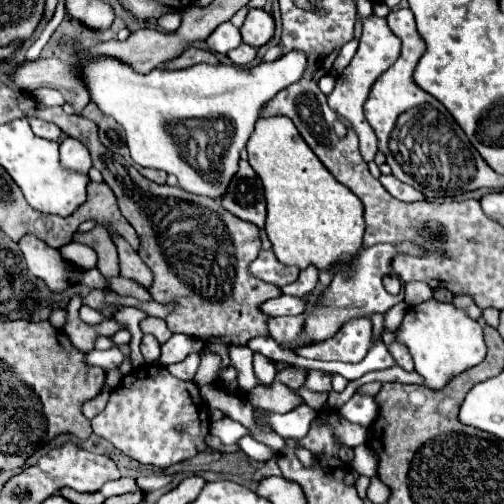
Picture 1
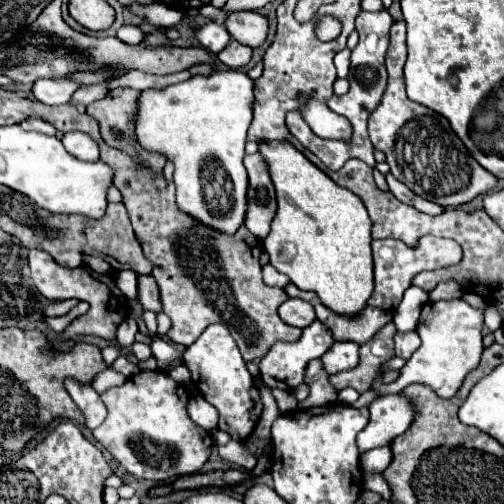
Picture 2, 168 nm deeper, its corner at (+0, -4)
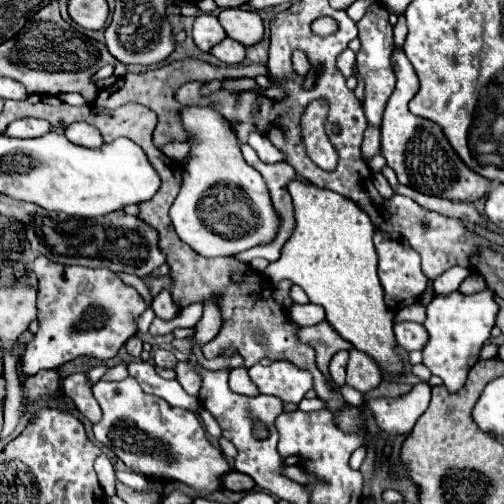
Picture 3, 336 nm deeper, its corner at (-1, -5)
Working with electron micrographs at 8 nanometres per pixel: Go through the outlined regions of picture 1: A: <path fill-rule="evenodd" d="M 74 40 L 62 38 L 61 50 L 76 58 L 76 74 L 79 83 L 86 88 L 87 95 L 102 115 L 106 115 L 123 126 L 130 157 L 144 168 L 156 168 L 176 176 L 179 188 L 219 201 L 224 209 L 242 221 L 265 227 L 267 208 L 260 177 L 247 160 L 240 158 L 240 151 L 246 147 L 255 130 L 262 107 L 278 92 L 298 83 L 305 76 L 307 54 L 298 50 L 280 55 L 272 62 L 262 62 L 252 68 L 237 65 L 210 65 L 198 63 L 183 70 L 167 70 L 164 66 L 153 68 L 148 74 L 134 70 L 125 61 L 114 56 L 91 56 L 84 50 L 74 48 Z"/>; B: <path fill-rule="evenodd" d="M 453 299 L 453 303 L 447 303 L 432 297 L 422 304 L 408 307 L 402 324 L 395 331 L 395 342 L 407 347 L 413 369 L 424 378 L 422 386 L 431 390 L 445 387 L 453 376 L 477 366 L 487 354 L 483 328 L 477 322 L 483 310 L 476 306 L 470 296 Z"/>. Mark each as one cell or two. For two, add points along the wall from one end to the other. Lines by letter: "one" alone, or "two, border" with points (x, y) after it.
A: two, border (241, 159), (230, 180), (219, 200)
B: two, border (454, 303), (457, 308), (476, 320)

